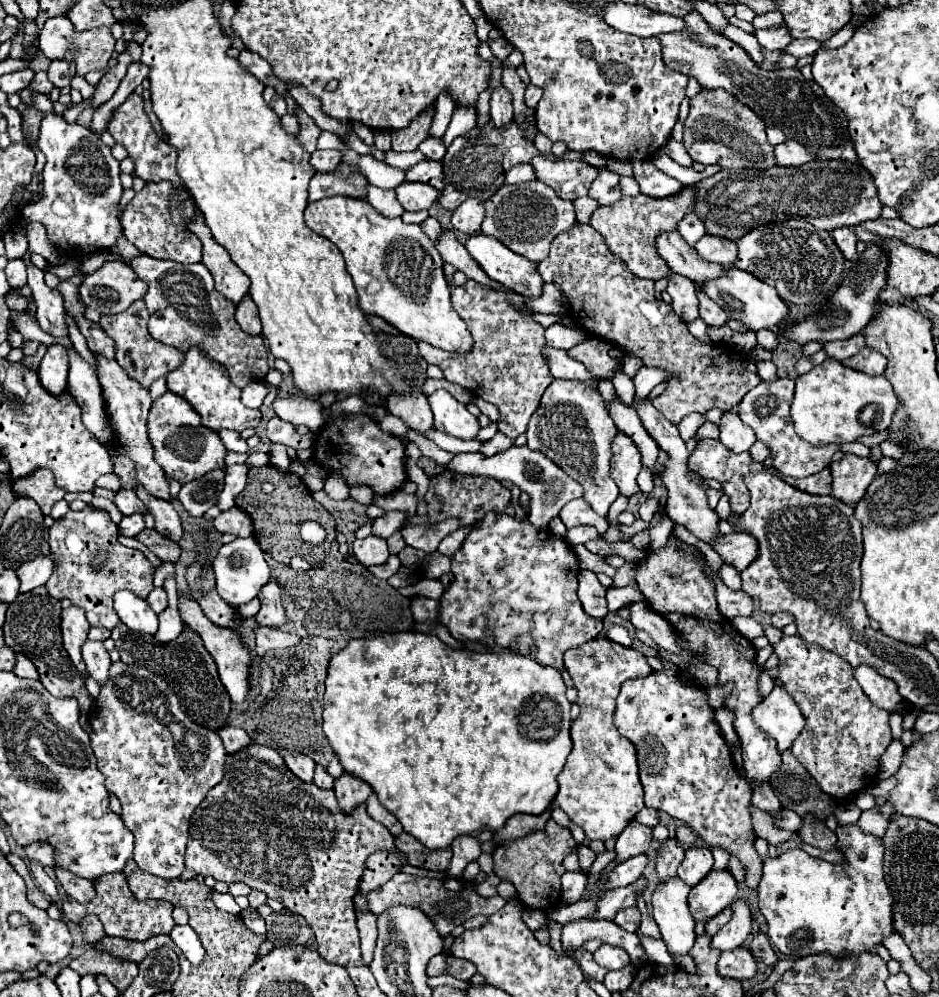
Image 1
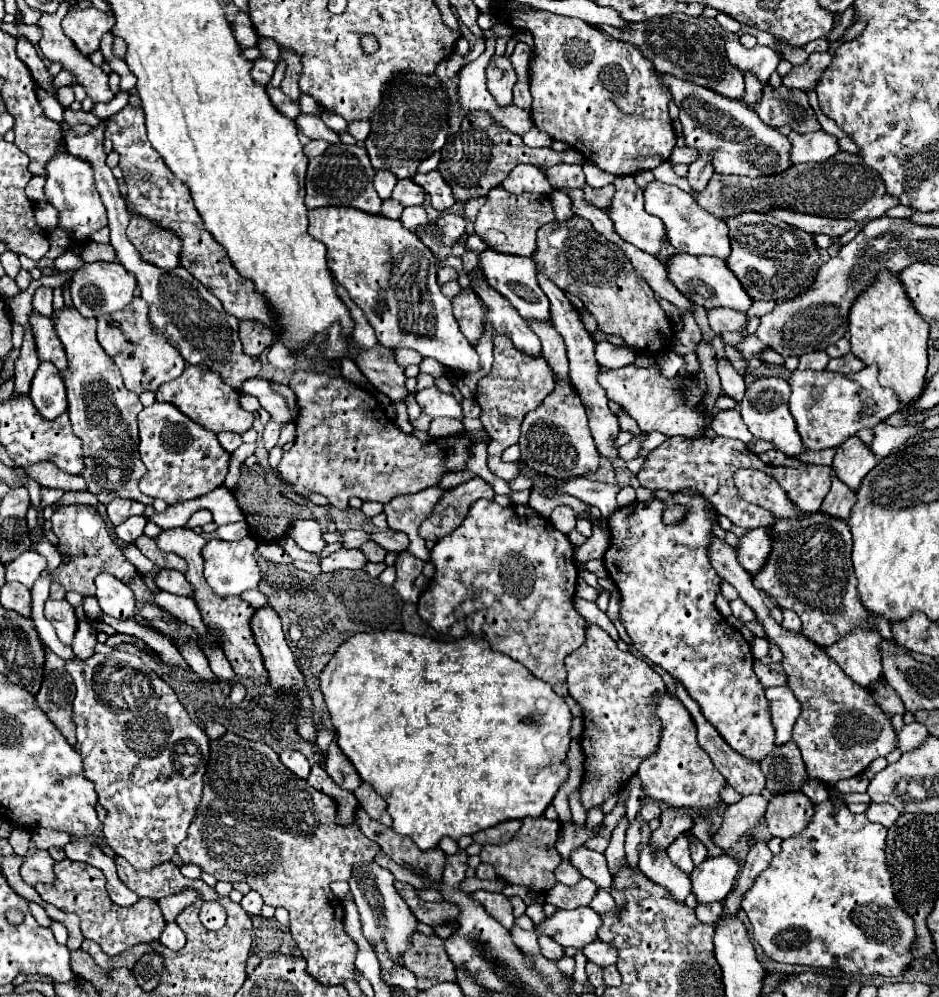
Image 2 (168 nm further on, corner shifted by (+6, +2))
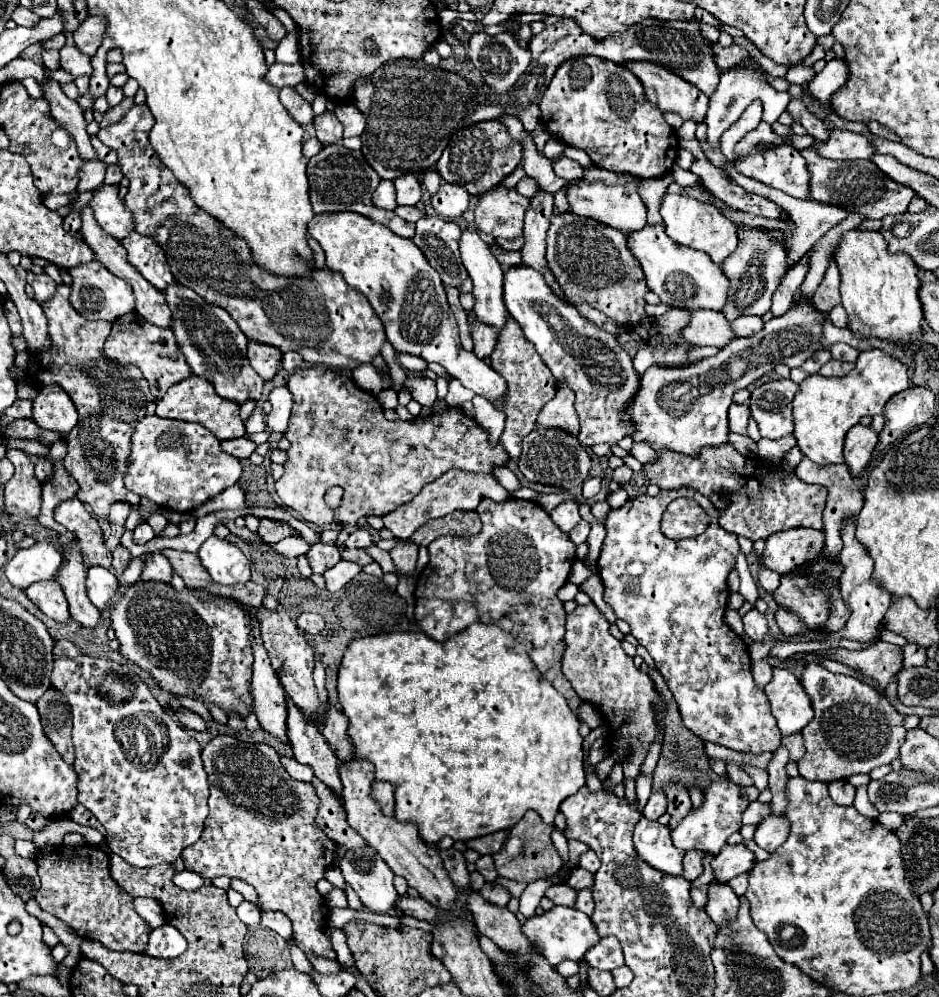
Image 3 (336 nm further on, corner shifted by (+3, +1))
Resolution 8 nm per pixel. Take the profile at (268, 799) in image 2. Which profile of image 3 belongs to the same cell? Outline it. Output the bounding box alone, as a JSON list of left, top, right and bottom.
[181,735,337,959]

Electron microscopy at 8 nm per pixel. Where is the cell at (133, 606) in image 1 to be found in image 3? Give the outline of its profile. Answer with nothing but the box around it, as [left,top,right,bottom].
[87,567,117,609]

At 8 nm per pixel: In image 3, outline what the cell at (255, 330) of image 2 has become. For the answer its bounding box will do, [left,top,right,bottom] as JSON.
[249,341,281,381]

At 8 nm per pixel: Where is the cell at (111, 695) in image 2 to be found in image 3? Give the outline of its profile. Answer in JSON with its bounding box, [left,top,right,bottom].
[51,655,209,867]

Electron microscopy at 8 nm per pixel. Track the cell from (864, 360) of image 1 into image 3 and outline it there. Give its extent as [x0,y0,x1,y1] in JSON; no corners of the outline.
[819,359,855,377]

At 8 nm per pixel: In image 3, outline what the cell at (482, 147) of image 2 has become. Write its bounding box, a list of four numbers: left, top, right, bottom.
[437,121,523,195]

